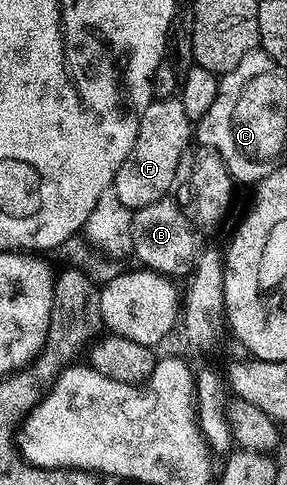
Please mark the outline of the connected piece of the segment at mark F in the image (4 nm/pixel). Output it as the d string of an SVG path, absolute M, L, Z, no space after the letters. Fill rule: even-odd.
M176 97L153 99L146 107L138 127L138 139L126 155L126 163L118 167L114 192L127 209L133 211L161 201L173 192L176 172L182 155L190 148L194 137L194 122L186 115L186 107Z

